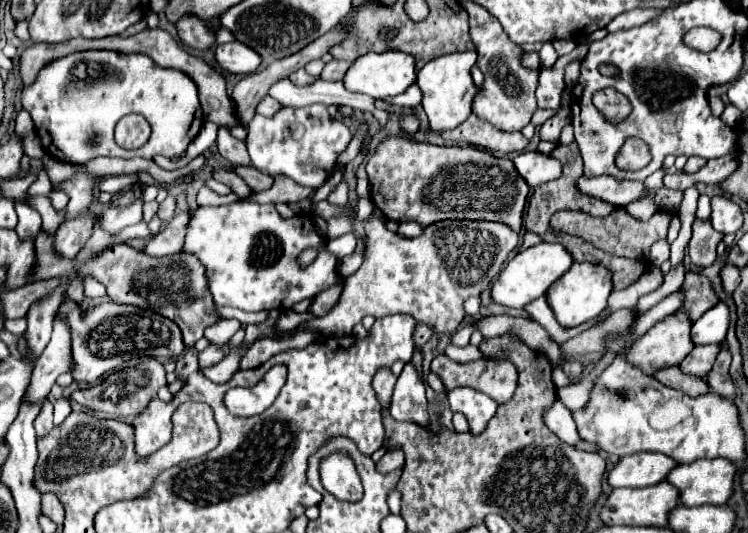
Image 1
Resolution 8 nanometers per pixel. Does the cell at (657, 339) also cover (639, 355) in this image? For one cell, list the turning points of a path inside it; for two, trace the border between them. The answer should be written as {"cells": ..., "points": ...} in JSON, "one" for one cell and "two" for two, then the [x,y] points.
{"cells":"one","points":[[643,350]]}

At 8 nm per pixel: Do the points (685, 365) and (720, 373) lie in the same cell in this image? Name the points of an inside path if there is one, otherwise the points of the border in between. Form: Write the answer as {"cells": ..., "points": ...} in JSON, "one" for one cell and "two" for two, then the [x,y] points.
{"cells":"two","points":[[707,379],[708,374],[712,371],[712,368],[716,363],[717,355],[720,354],[720,352],[724,349]]}

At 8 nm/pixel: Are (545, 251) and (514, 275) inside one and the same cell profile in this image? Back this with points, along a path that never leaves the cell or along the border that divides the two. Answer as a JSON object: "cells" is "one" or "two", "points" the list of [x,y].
{"cells":"one","points":[[532,265]]}

